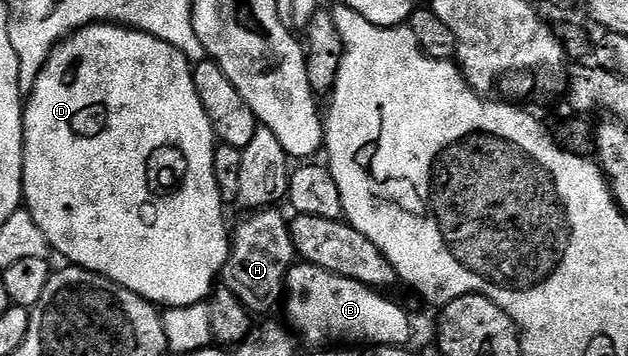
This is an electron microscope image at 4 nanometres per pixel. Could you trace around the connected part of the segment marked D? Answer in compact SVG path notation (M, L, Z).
M89 24L78 28L49 54L35 83L30 85L23 110L23 199L26 211L33 214L41 234L49 238L52 249L64 256L76 268L97 272L164 309L202 304L212 295L225 262L231 257L229 224L223 221L225 205L213 178L213 154L217 137L197 98L197 86L192 61L177 46L148 32L125 28L121 24Z

